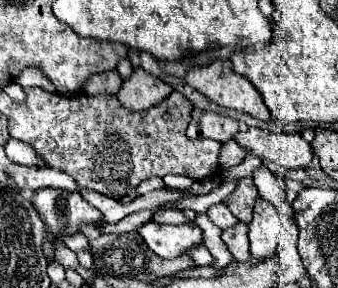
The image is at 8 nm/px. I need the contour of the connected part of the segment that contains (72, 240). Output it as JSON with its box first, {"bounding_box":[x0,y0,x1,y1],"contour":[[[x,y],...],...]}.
{"bounding_box":[64,235,90,253],"contour":[[[76,235],[76,237],[64,237],[64,245],[70,247],[72,251],[88,251],[90,253],[90,243],[84,235]]]}

